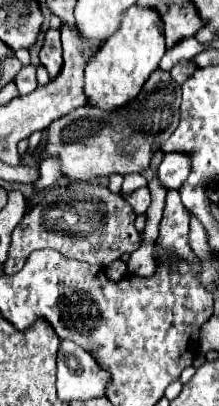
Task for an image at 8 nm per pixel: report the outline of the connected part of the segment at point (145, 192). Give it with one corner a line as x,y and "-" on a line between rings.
139,187
133,193
121,193
125,201
129,201
129,205
133,207
135,213
145,213
149,203
151,203
151,195
149,195
149,187

